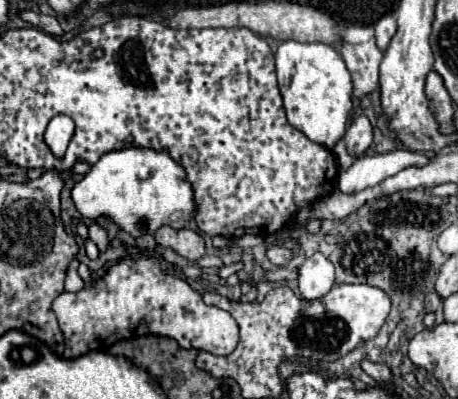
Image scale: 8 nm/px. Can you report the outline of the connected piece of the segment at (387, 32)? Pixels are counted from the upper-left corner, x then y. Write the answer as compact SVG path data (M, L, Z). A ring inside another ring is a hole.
M389 16L389 18L381 18L381 22L377 22L375 26L375 40L377 40L377 46L383 50L387 50L391 38L395 36L397 32L397 24L395 24L395 18Z

